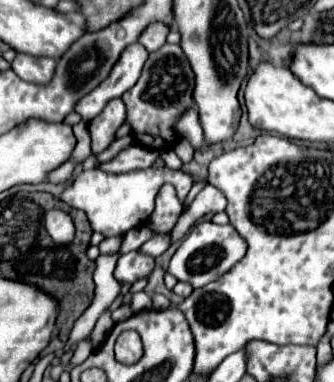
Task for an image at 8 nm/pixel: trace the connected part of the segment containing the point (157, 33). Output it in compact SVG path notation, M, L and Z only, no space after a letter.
M154 22L154 24L148 24L148 26L142 30L138 42L140 42L144 48L148 48L148 52L152 52L152 50L160 48L160 46L166 42L166 36L168 36L168 26L166 26L166 24L160 24L160 22Z

